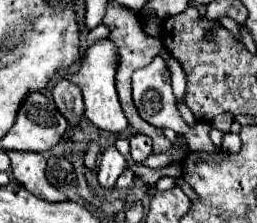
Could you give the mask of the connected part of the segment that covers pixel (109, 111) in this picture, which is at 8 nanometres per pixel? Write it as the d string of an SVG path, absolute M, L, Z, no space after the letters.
M101 39L97 41L93 47L89 47L85 51L83 63L79 67L79 71L71 77L71 81L81 89L83 97L85 97L85 117L101 131L119 135L123 133L129 123L121 111L119 99L117 99L117 91L115 91L115 67L117 67L117 55L115 55L115 45L109 39Z

